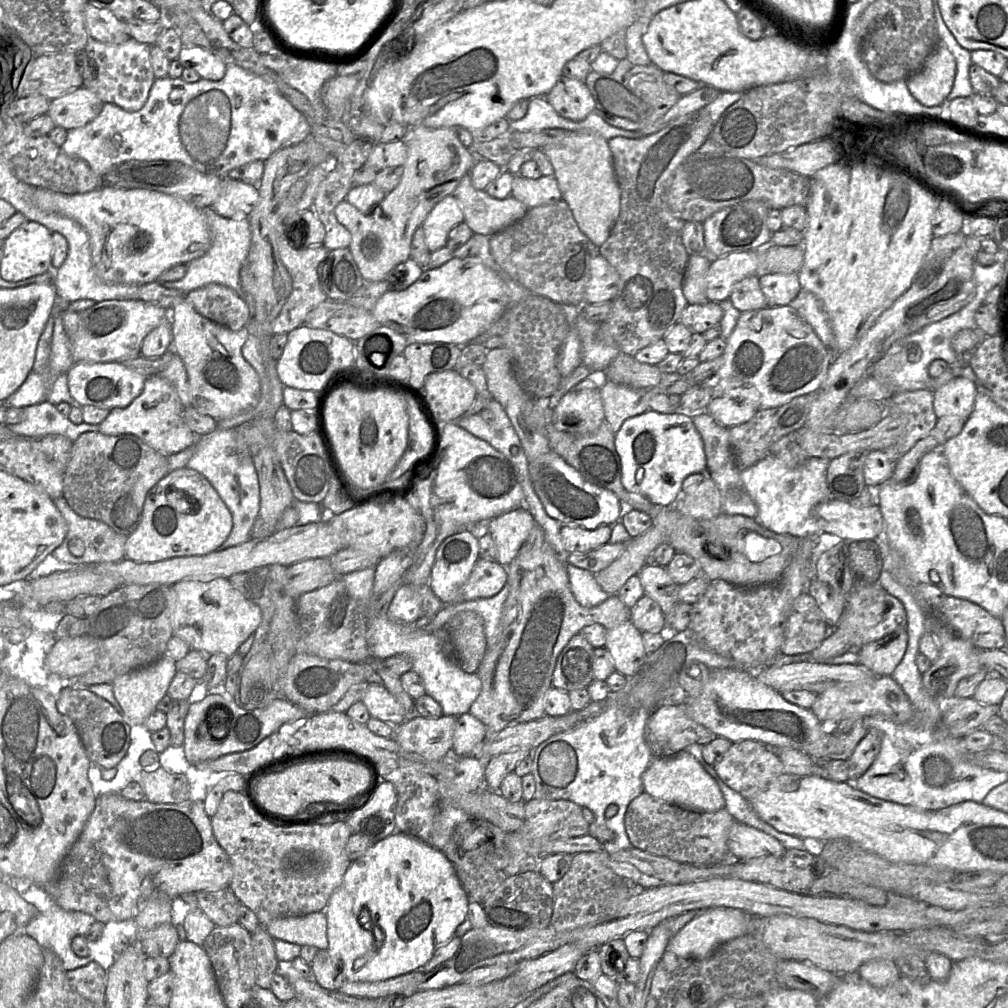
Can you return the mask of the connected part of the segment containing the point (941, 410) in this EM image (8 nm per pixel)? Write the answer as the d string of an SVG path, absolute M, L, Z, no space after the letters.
M958 376L933 391L933 408L937 418L959 416L968 419L978 390L975 383Z

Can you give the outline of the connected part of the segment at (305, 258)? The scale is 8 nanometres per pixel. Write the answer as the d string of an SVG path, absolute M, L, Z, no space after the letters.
M284 226L278 239L278 253L283 265L291 276L292 291L272 324L272 333L274 335L288 334L292 330L302 326L305 323L307 315L319 304L327 300L327 296L319 281L319 268L327 257L328 252L329 250L324 245L310 248L296 248L289 241Z

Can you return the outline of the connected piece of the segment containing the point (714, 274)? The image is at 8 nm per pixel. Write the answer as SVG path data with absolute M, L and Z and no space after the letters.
M756 250L732 252L715 259L706 275L706 295L709 301L729 299L734 285L748 276L756 276Z

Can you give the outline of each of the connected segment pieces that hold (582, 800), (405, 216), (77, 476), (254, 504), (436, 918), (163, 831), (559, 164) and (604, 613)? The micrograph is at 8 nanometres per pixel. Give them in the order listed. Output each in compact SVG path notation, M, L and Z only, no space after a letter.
M691 629L668 633L664 643L654 652L647 654L640 670L635 675L626 677L625 686L618 692L610 691L605 709L599 716L569 731L553 735L532 751L531 773L535 780L534 798L568 800L589 809L593 813L593 821L589 827L591 837L602 843L603 850L607 853L613 854L632 848L625 829L625 815L630 802L644 792L642 776L653 760L652 751L645 737L647 722L661 706L683 704L688 696L679 686L679 676L685 668L695 662L702 663L711 670L734 668L738 665L699 644Z
M417 126L409 128L404 139L407 147L407 159L403 165L403 175L398 186L389 192L384 199L363 213L345 199L335 207L335 216L351 234L348 247L364 281L380 282L400 263L410 258L410 248L414 232L419 228L434 206L453 192L461 179L470 173L477 159L474 153L459 140L456 129L451 127L427 128Z
M83 433L74 441L64 470L63 497L79 516L102 521L129 537L141 522L148 492L170 472L168 457L131 434Z
M219 428L208 435L198 437L195 454L186 467L209 481L232 515L232 530L218 550L240 545L250 539L260 509L260 487L253 458L244 437L234 429Z
M395 831L376 841L362 856L351 861L341 885L330 896L325 908L329 955L341 969L345 981L349 982L377 982L408 974L424 966L435 950L451 939L456 928L467 918L468 904L469 899L456 876L455 869L443 852L415 837Z
M107 793L96 798L95 808L64 857L57 878L43 888L60 908L85 912L107 923L134 919L145 879L174 899L185 893L228 888L232 876L229 858L214 837L203 801L152 803Z
M574 131L539 150L542 150L552 163L554 178L558 183L562 199L572 211L578 227L595 246L600 247L608 238L620 211L620 188L617 183L608 140L594 131Z
M545 539L540 547L533 547L526 541L511 563L504 567L507 568L509 594L503 605L498 634L488 639L477 671L482 682L480 694L469 710L485 725L485 739L508 726L545 715L545 694L552 687L557 658L582 628L599 623L608 630L631 619L630 608L616 594L597 606L581 606L571 592L566 563Z

